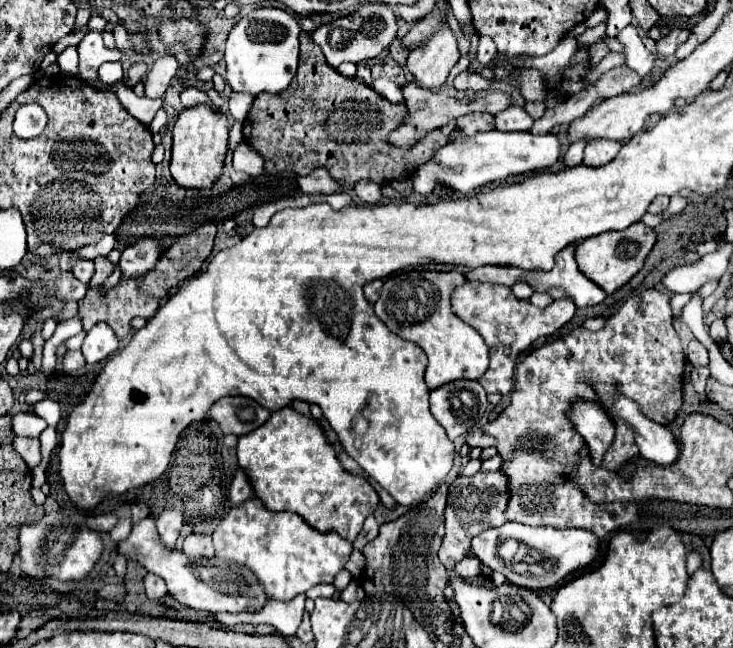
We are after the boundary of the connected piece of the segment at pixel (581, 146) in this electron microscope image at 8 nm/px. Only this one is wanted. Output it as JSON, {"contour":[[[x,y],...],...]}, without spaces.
{"contour":[[[576,141],[571,144],[569,149],[562,155],[562,161],[566,166],[572,167],[582,163],[586,141]]]}

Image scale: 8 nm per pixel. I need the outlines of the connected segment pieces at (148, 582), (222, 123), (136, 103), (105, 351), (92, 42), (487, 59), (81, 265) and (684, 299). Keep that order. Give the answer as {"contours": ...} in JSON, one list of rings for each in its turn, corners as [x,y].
{"contours":[[[[152,573],[146,575],[144,585],[146,585],[146,595],[148,595],[150,599],[162,599],[162,597],[166,595],[166,585],[164,585],[164,581],[162,581],[160,577],[152,575]]],[[[198,105],[184,109],[172,129],[172,159],[170,173],[180,187],[186,189],[210,189],[222,175],[224,157],[228,151],[228,119],[222,113],[214,113],[210,107]]],[[[122,83],[103,84],[108,87],[110,91],[114,91],[120,99],[120,103],[124,105],[124,109],[136,117],[142,125],[150,125],[156,111],[162,107],[162,101],[160,99],[148,99],[148,97],[138,97],[132,89],[124,87]]],[[[100,323],[88,331],[84,345],[82,345],[82,353],[88,363],[98,363],[98,361],[110,357],[112,353],[116,353],[118,347],[120,347],[120,343],[118,343],[114,331],[108,329],[108,325]]],[[[88,31],[84,39],[78,43],[78,55],[80,55],[80,71],[78,77],[88,84],[96,86],[102,83],[98,79],[98,67],[106,61],[120,61],[122,55],[118,49],[106,49],[102,43],[100,31]]],[[[480,37],[480,43],[478,43],[478,49],[476,49],[476,59],[482,67],[490,65],[492,59],[496,55],[496,45],[490,37]]],[[[80,259],[72,267],[72,275],[82,283],[88,283],[92,279],[92,273],[94,273],[94,261],[88,259]]],[[[690,293],[672,295],[672,299],[670,299],[670,305],[672,305],[672,315],[674,315],[676,319],[680,317],[680,313],[682,313],[682,307],[688,303],[691,297],[692,294]]]]}

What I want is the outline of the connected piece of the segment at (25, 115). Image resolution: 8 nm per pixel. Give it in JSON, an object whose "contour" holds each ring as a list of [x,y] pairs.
{"contour":[[[30,103],[22,105],[20,113],[16,113],[16,133],[20,133],[22,139],[32,139],[40,135],[46,127],[46,113],[40,105]]]}

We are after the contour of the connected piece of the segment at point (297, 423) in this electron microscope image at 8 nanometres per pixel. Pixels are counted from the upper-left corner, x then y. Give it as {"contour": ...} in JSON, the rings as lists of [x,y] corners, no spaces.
{"contour":[[[292,407],[274,411],[262,427],[238,437],[236,457],[254,495],[266,509],[296,513],[312,529],[320,533],[334,531],[350,543],[358,537],[364,519],[372,515],[380,503],[376,491],[364,477],[350,475],[342,469],[322,427]]]}

